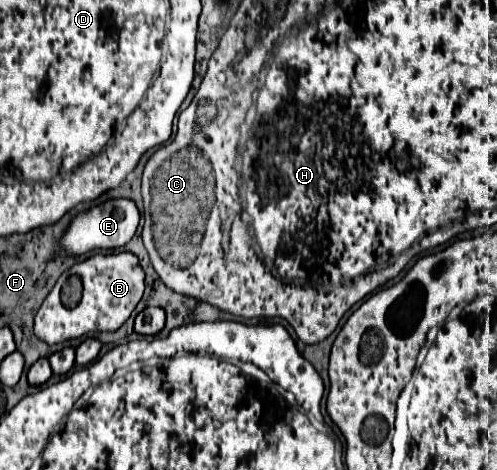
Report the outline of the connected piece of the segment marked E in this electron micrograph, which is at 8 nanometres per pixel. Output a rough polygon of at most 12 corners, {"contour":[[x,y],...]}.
{"contour":[[109,200],[63,234],[73,256],[119,248],[133,238],[133,200]]}

